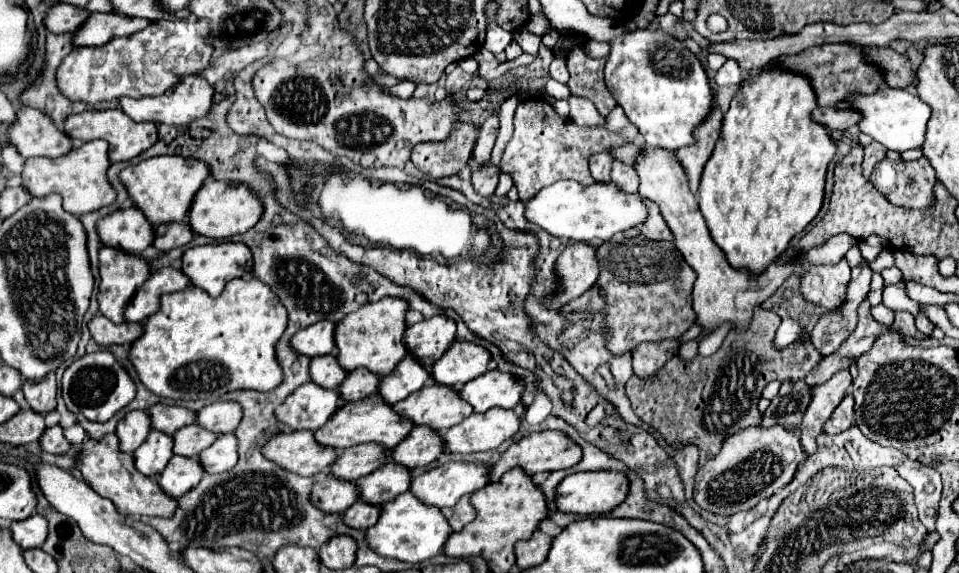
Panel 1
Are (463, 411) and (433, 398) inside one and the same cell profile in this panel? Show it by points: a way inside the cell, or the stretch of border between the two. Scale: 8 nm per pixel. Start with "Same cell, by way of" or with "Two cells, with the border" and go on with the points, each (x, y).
Same cell, by way of (437, 410)

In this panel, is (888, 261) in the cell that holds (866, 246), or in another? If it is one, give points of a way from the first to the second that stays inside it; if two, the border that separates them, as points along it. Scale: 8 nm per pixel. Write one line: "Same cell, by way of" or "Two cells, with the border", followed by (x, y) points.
Two cells, with the border (868, 264), (870, 262), (873, 262), (877, 258), (877, 256), (884, 249), (887, 248)

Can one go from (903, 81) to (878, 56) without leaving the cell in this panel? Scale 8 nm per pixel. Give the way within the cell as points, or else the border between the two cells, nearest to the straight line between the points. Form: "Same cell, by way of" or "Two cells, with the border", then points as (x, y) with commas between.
Same cell, by way of (903, 70)

